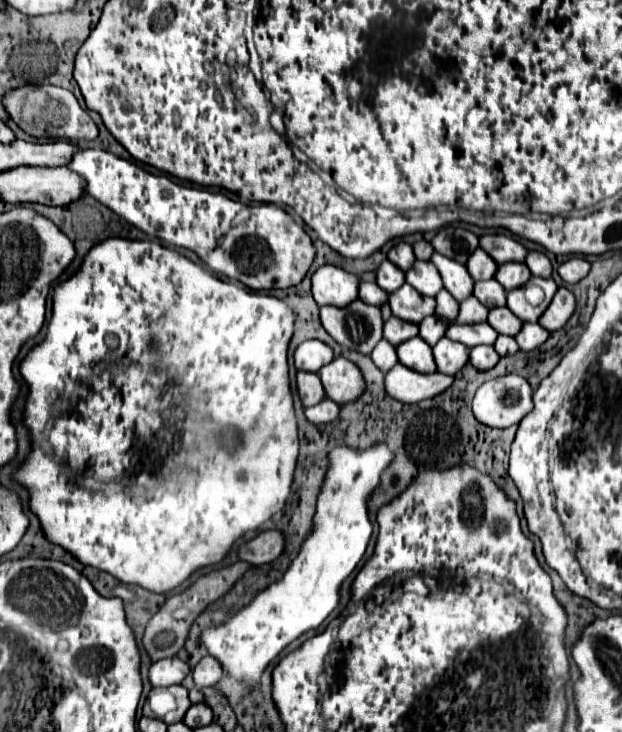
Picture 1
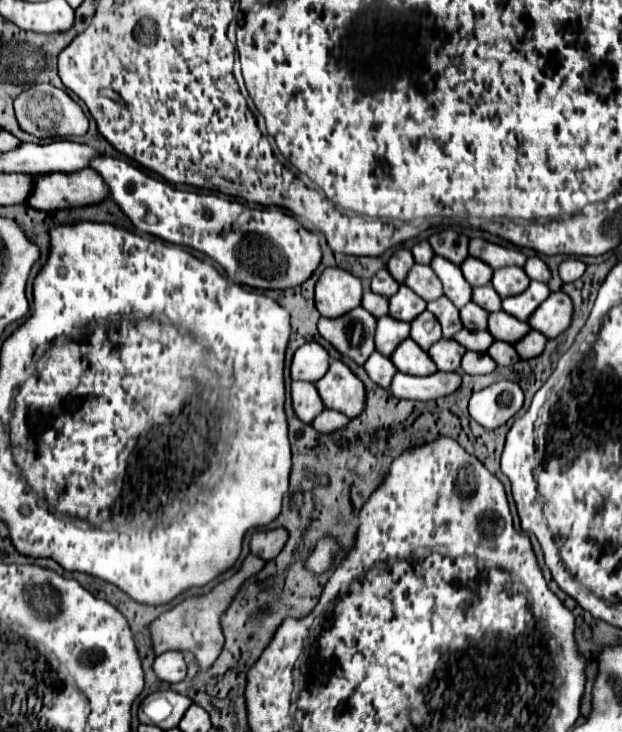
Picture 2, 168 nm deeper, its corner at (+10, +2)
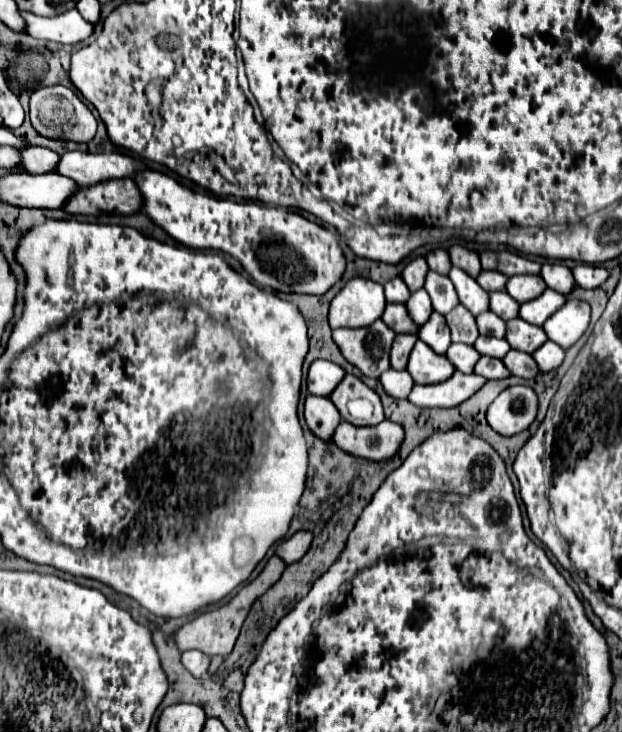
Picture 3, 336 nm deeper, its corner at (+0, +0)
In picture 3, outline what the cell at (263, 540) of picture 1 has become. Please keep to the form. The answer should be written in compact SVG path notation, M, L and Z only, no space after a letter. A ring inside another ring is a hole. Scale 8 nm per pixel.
M297 531L291 539L283 541L279 547L277 547L277 555L287 563L295 563L299 561L311 547L311 541L313 541L313 535L311 531Z

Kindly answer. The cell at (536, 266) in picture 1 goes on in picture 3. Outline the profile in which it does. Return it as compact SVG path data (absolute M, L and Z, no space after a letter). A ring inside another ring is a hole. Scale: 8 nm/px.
M545 263L541 271L543 281L547 283L549 289L559 291L561 295L569 295L575 289L575 279L571 275L571 269L559 263Z

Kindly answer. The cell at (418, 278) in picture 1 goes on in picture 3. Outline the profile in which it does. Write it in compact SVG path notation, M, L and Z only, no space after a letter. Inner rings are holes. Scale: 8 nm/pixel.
M429 271L427 281L425 281L425 291L429 293L429 297L433 301L433 309L439 311L441 315L447 315L451 309L455 309L459 305L457 291L455 291L451 279L445 275Z

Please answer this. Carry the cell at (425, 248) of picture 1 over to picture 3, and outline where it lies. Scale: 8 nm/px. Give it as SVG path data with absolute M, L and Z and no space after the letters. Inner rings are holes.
M433 249L427 255L427 263L429 263L431 271L441 273L441 275L447 275L447 271L453 267L451 261L449 261L449 253L445 249Z

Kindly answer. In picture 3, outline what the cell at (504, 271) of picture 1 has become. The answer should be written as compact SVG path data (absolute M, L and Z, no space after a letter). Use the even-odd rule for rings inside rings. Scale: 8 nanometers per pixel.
M515 275L507 281L505 289L515 301L527 303L531 299L537 299L547 289L547 285L539 275Z

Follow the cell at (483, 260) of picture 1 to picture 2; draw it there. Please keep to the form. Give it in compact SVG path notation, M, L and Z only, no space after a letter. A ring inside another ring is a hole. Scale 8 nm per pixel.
M467 257L461 265L461 271L465 275L465 279L473 285L473 287L479 287L479 285L487 285L491 281L491 275L493 275L493 269L489 265L485 265L481 259L477 257Z

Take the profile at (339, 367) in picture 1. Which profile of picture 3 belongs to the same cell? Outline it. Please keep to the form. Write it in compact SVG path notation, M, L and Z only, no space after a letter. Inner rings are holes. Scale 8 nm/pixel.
M345 375L343 381L337 385L337 389L331 393L329 399L335 403L335 407L339 409L341 417L343 417L347 423L351 423L351 425L357 425L357 427L359 427L359 425L377 425L377 423L381 423L381 421L385 419L379 395L377 395L373 389L369 389L369 387L367 387L361 379L357 379L355 375ZM359 397L369 399L369 401L373 403L373 407L375 407L373 417L371 417L369 421L353 419L353 417L349 415L349 411L347 411L347 403L349 403L351 399L359 399Z

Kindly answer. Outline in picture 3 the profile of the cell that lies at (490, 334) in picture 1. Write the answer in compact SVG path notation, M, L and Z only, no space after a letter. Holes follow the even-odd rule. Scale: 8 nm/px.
M479 337L475 341L475 349L481 353L481 355L487 355L487 357L497 357L497 359L503 359L503 355L509 353L509 343L505 339L495 339L495 337Z

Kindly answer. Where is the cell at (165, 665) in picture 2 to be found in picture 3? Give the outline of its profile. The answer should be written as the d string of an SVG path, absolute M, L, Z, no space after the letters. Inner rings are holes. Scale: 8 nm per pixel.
M185 651L183 657L181 657L181 661L191 671L193 677L205 675L207 669L209 669L209 663L211 663L209 655L203 655L201 651Z

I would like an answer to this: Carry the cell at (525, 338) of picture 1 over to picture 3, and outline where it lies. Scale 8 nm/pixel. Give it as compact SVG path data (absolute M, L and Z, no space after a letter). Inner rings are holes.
M547 341L543 347L539 347L539 349L533 353L533 359L537 361L539 369L541 369L543 373L547 373L547 371L553 371L555 367L559 367L559 365L563 363L565 351L563 351L557 343Z

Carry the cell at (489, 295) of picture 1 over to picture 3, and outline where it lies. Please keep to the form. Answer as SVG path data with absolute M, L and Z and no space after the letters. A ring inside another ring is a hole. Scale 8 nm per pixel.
M507 291L491 293L491 311L495 315L499 315L501 319L505 319L505 321L515 319L519 315L519 307L521 305Z

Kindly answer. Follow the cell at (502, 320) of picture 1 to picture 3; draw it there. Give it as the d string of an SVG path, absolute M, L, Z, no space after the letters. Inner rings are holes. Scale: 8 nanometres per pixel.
M511 319L507 321L507 337L505 337L511 345L511 349L523 351L523 353L535 353L545 341L547 335L541 327L531 325L523 319Z

